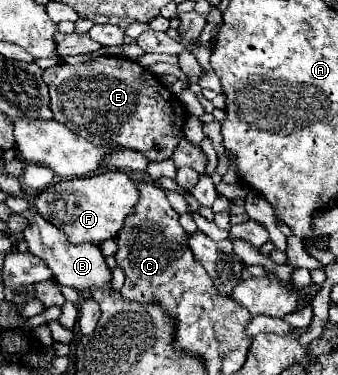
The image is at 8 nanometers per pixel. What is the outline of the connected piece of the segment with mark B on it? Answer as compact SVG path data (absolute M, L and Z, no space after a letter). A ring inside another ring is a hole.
M29 209L23 213L27 219L33 219L33 227L25 231L25 241L29 245L29 251L33 251L39 259L47 263L47 267L53 271L53 277L57 283L77 289L79 293L89 291L91 287L111 287L111 271L105 265L105 259L101 255L101 249L93 243L81 243L81 245L69 245L65 235L53 227L49 221L45 221L41 215L37 215L35 209Z

